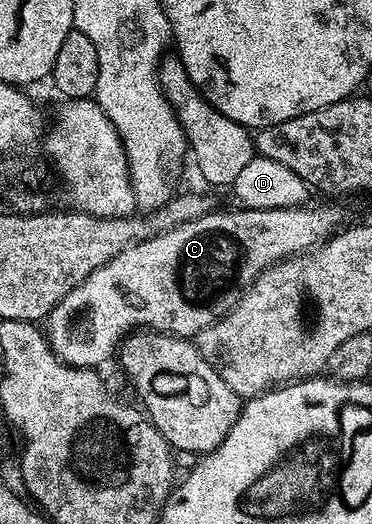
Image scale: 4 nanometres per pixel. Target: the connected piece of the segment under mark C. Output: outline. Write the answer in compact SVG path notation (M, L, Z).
M302 205L283 208L257 208L239 211L212 210L197 221L161 231L149 239L133 244L113 261L101 265L77 289L52 309L45 320L47 342L62 363L71 367L102 368L107 358L118 352L122 342L136 329L162 331L176 337L195 337L237 305L251 282L272 263L302 255L331 238L344 226L343 211L339 207L311 207Z

